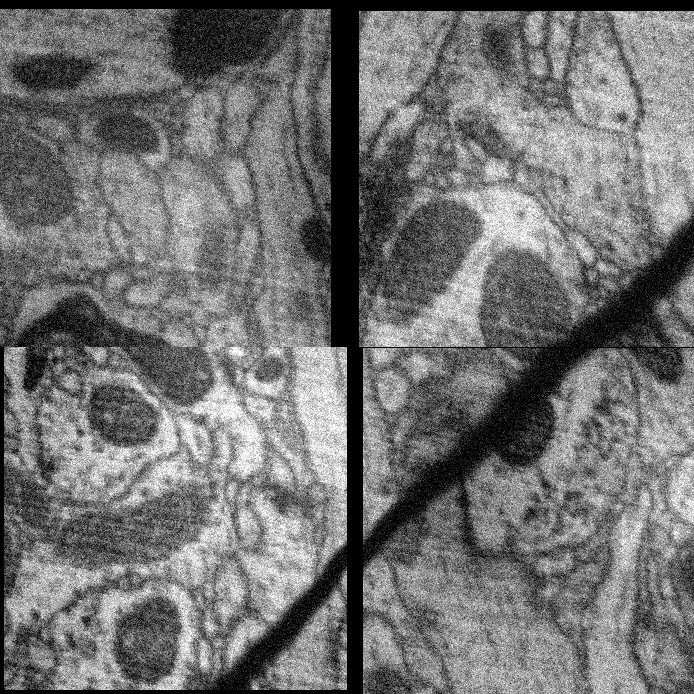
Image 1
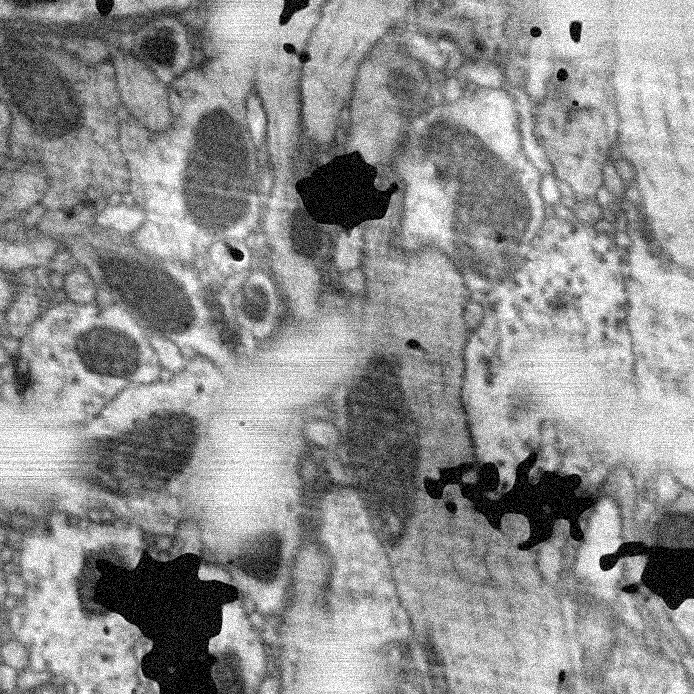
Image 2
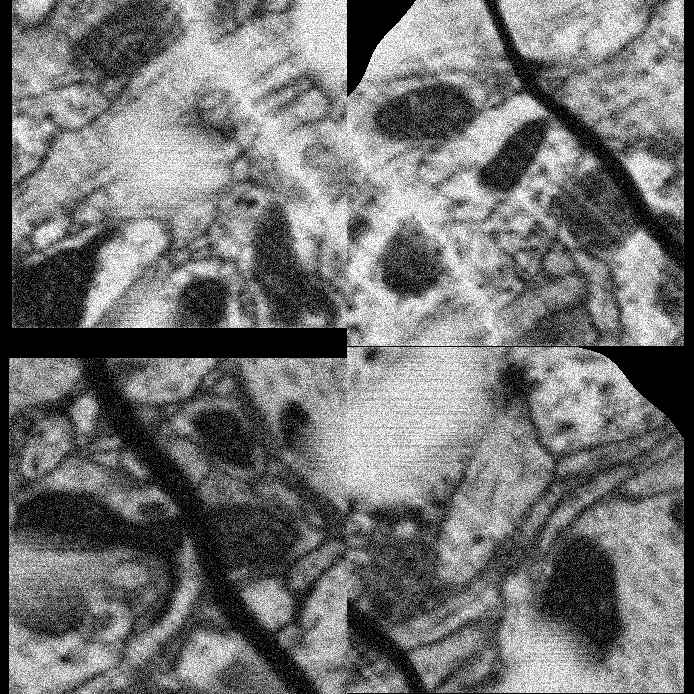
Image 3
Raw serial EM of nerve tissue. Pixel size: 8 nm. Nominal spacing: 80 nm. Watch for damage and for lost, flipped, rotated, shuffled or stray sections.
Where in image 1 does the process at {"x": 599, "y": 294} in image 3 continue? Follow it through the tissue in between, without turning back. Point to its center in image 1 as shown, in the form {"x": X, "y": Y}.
{"x": 420, "y": 365}

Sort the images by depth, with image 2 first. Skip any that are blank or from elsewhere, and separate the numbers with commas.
2, 1, 3

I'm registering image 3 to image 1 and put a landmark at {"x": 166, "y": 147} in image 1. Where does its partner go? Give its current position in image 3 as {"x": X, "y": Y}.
{"x": 189, "y": 406}

